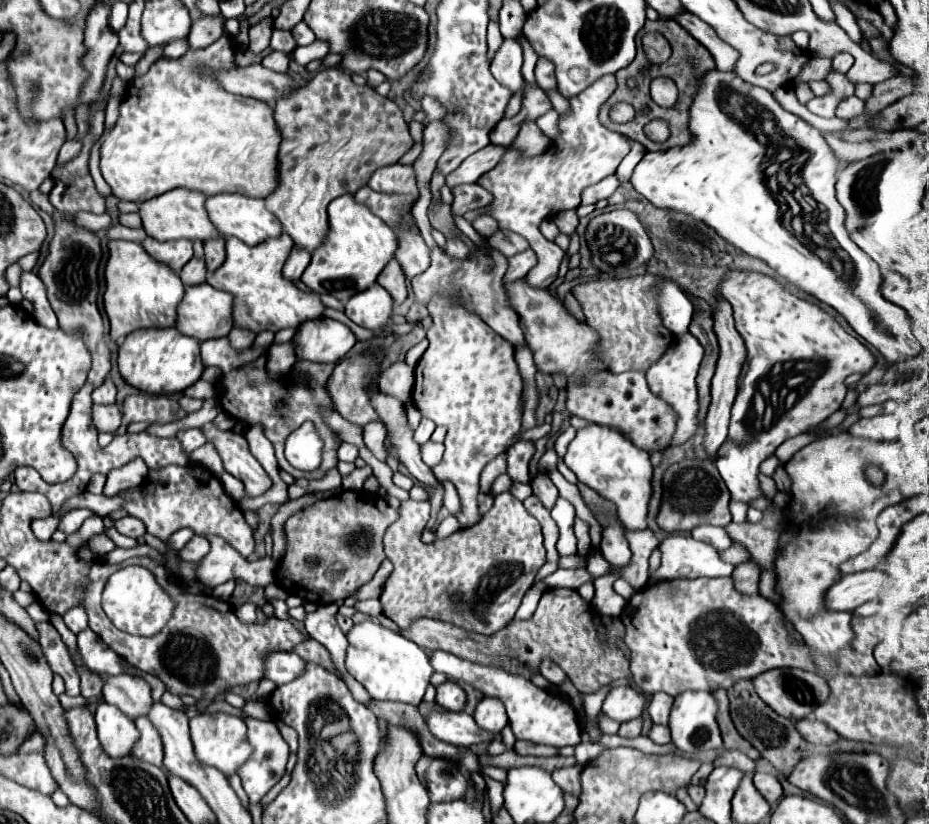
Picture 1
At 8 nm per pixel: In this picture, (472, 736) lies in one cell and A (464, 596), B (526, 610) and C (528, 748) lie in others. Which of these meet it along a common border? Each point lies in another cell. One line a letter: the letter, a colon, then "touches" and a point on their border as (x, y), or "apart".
A: apart
B: apart
C: apart

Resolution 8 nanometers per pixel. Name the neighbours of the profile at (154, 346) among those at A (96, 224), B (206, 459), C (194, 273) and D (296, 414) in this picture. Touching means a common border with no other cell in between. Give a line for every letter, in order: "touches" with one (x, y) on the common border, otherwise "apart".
A: apart
B: apart
C: apart
D: touches (200, 355)

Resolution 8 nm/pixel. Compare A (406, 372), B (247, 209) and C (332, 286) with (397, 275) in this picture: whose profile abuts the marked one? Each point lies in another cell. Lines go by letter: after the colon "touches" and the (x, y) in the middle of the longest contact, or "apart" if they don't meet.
A: apart
B: apart
C: touches (384, 268)

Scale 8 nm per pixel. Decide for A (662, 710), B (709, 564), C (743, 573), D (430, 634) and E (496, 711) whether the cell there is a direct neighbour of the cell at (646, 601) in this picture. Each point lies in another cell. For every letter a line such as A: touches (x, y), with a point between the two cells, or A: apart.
A: touches (664, 692)
B: touches (698, 577)
C: touches (739, 590)
D: touches (636, 681)
E: apart

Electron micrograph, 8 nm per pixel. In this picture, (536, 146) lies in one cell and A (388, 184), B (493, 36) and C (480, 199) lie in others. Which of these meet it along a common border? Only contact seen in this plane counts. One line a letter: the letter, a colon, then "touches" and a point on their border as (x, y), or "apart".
A: apart
B: apart
C: apart

